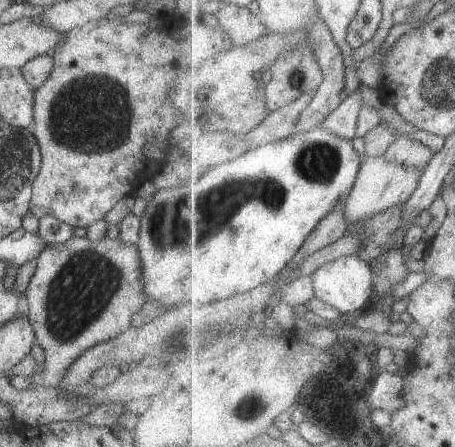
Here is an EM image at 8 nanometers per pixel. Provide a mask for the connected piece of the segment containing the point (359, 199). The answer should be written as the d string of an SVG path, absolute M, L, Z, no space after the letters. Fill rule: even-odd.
M386 156L367 157L363 162L359 180L355 184L347 204L347 213L351 226L358 221L365 221L368 217L375 217L393 206L407 203L418 190L425 172L426 170L418 167L407 167L389 161Z

